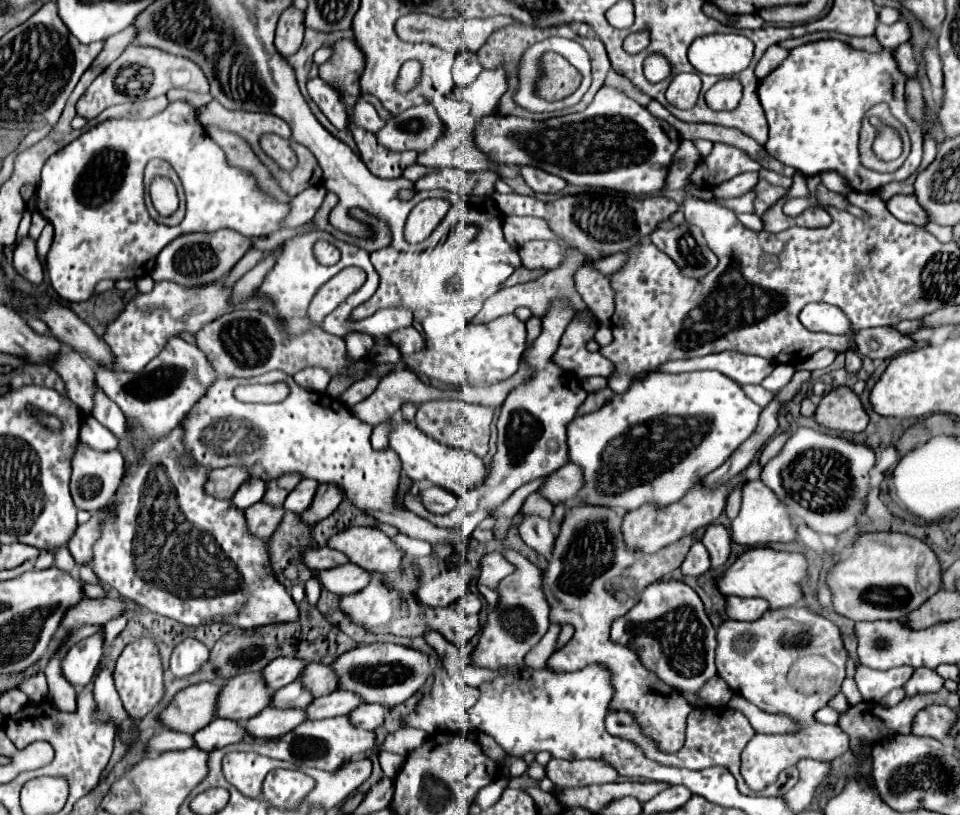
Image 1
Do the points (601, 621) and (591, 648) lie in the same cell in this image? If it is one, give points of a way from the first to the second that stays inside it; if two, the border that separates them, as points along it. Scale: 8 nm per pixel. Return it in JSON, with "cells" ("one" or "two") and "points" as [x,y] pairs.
{"cells":"one","points":[[596,635]]}

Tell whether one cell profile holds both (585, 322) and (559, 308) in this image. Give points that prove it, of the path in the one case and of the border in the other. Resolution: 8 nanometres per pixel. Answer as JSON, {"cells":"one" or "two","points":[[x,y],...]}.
{"cells":"two","points":[[573,320],[566,327],[560,339],[560,344],[557,346],[556,352],[552,357],[552,361],[555,363],[555,366],[581,380]]}

